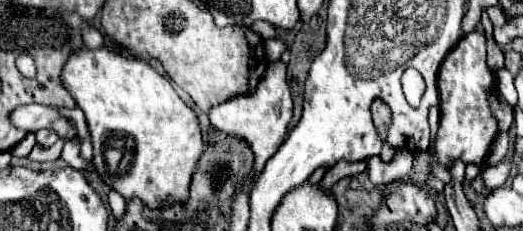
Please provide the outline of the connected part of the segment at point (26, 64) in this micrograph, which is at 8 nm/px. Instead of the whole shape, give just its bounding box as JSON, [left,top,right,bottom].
[18,54,36,78]

